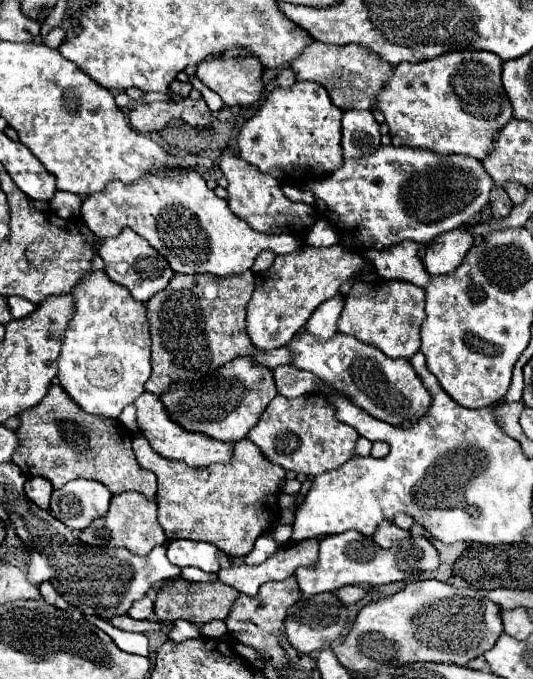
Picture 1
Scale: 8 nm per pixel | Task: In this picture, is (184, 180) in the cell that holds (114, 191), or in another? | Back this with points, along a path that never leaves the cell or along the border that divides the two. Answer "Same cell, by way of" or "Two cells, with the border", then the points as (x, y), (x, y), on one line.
Same cell, by way of (163, 201), (185, 185)

